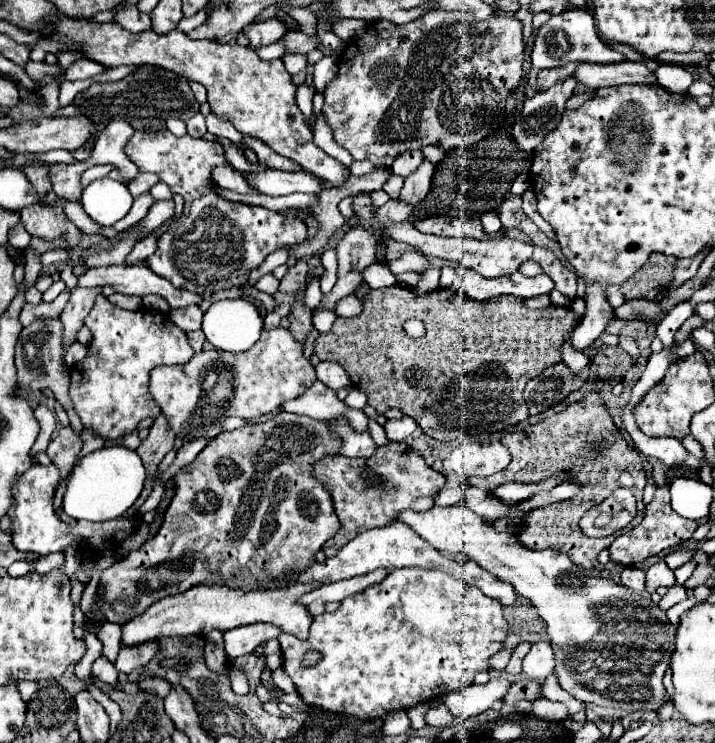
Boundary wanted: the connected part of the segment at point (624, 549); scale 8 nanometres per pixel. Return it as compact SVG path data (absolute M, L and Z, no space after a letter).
M665 474L665 486L663 488L657 488L655 490L655 496L653 500L647 504L647 514L643 518L643 528L633 528L629 534L619 534L611 546L607 548L609 550L609 556L613 562L617 564L623 564L623 566L633 566L637 562L643 562L647 560L649 556L655 556L659 554L661 550L665 548L673 548L673 546L679 546L683 542L687 542L691 538L691 534L695 532L697 526L693 526L691 520L683 520L679 514L675 514L671 510L671 504L669 504L669 484L671 480L675 478L675 474Z

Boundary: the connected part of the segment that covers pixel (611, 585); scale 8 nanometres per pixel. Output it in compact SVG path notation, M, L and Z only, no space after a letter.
M459 502L455 506L433 506L425 512L403 510L395 518L397 522L407 524L415 530L425 542L429 542L439 552L449 554L465 554L469 560L477 562L481 568L491 574L507 580L515 586L519 596L531 600L537 608L539 616L547 622L551 646L555 652L555 674L559 678L561 688L581 702L591 702L599 706L611 706L613 702L625 702L633 706L633 710L651 710L657 712L665 704L665 686L663 674L671 656L671 646L675 638L675 628L669 622L667 614L659 610L651 602L647 592L627 594L625 586L617 586L613 580L589 578L583 570L573 570L573 562L565 554L557 554L555 550L529 550L525 548L515 530L497 532L491 524L487 524L479 514L467 508L467 504Z

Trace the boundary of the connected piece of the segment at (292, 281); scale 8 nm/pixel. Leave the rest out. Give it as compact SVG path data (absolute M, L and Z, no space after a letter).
M299 260L295 266L291 266L287 270L287 274L281 280L279 290L281 292L303 292L305 290L305 282L307 282L307 272L309 266L305 260Z

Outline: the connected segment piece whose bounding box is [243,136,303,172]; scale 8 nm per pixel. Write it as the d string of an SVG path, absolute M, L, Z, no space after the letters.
M245 136L243 144L251 144L251 150L253 150L253 152L257 154L257 158L259 158L259 164L265 164L265 166L269 166L269 168L273 168L273 170L289 170L289 172L303 170L297 162L293 162L293 160L289 160L289 158L285 158L285 156L279 156L277 152L273 152L267 144L263 144L263 142L257 140L257 138Z

